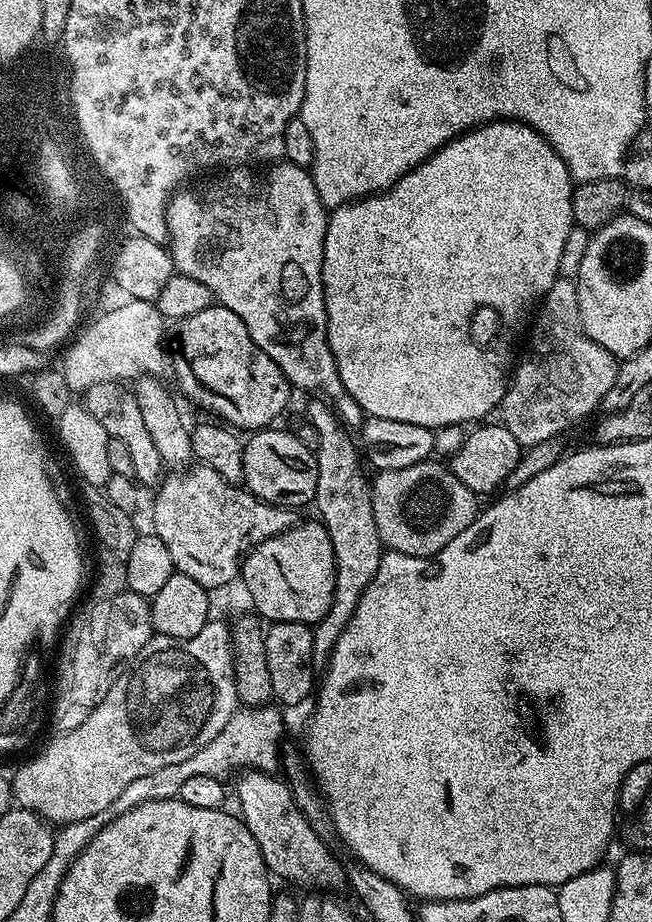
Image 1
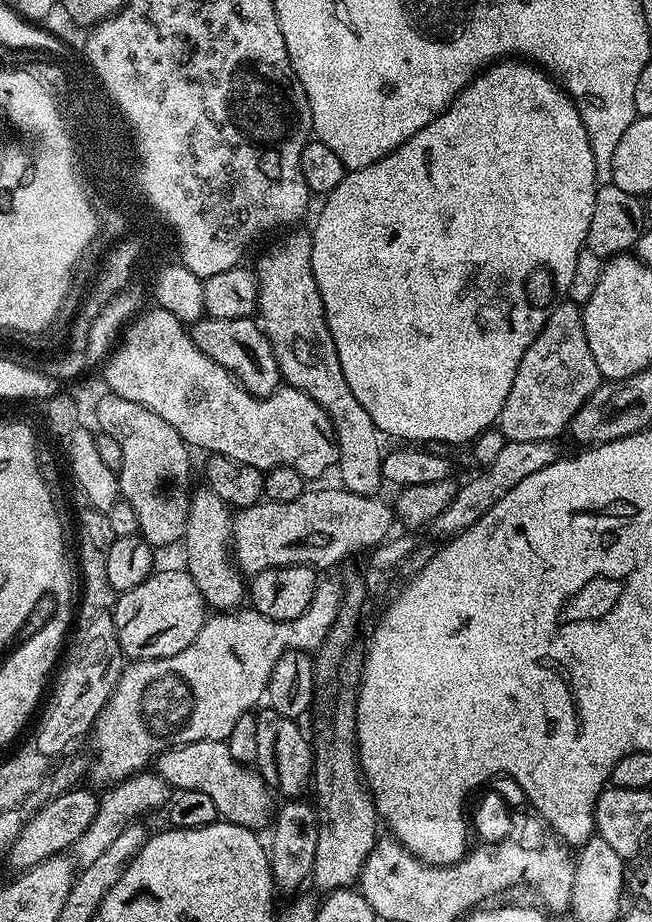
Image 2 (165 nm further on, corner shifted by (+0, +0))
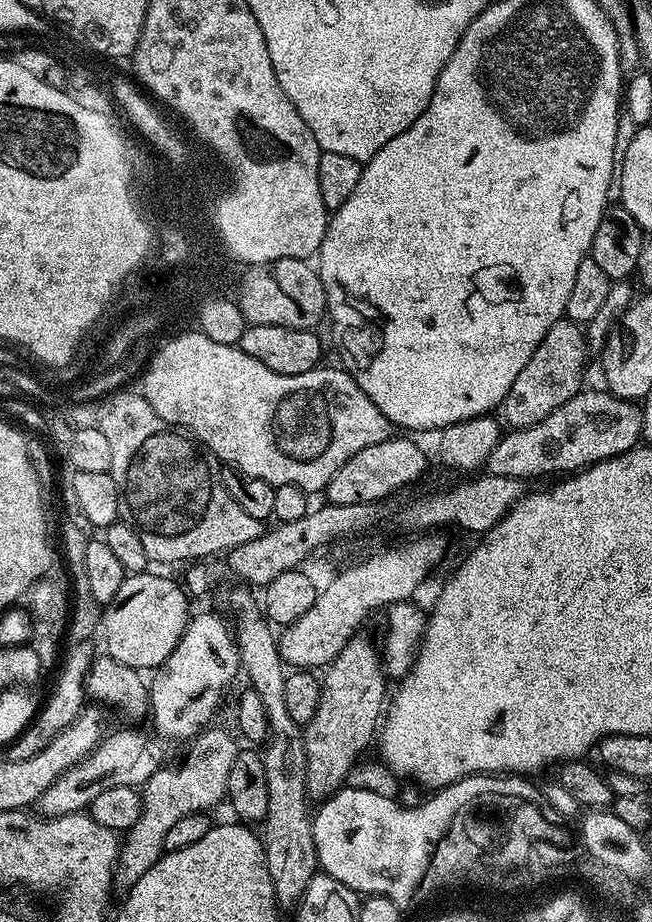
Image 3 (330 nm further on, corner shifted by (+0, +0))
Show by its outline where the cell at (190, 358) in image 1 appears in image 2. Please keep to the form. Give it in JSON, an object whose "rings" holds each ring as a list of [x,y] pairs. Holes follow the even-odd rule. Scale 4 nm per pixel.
{"rings":[[[201,318],[191,325],[192,341],[202,354],[214,358],[231,372],[251,396],[269,396],[281,387],[282,377],[276,355],[264,329],[252,318]]]}

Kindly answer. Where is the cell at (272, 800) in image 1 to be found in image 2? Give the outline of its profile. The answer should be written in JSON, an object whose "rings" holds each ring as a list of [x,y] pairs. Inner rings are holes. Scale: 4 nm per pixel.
{"rings":[[[203,740],[171,748],[158,757],[154,768],[173,789],[181,792],[202,790],[202,794],[208,795],[214,806],[218,806],[219,819],[227,820],[229,824],[260,830],[264,823],[269,823],[274,808],[273,793],[255,767],[240,763],[234,754],[230,754],[225,741]]]}

